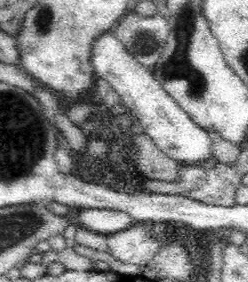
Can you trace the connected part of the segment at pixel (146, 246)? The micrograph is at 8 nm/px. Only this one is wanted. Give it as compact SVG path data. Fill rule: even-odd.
M137 222L121 232L106 235L111 256L125 264L145 266L161 248L159 241L148 235L147 226Z

